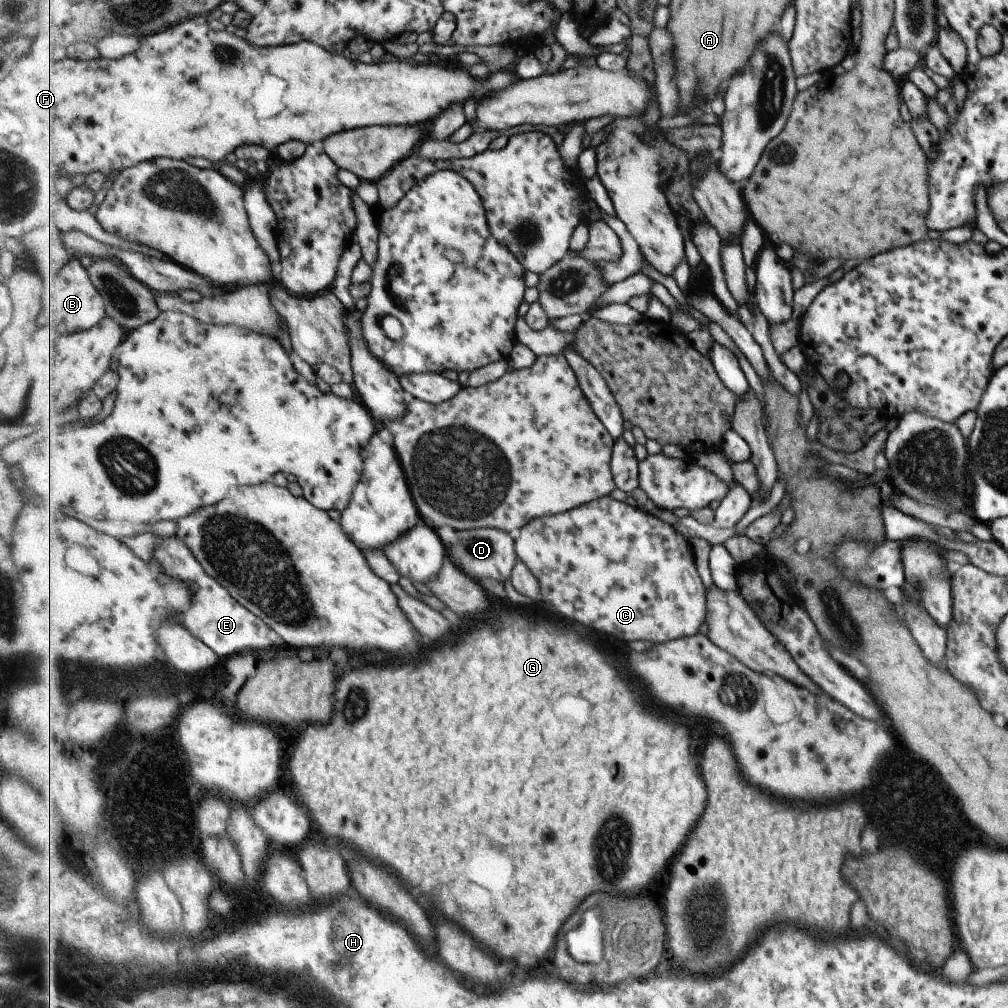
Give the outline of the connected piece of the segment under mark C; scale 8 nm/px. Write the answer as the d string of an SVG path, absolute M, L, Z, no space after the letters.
M610 495L604 496L599 500L594 500L579 508L574 508L569 512L532 520L516 535L516 549L518 558L538 579L543 600L549 606L555 606L555 610L559 610L569 620L579 622L579 624L583 624L583 626L587 626L587 628L591 628L591 630L595 630L599 634L605 634L605 636L611 636L611 638L617 638L617 640L649 640L649 642L662 643L698 635L701 626L705 622L707 623L706 589L703 586L703 580L701 580L701 575L698 571L696 554L690 539L679 534L673 528L673 525L663 522L657 516L643 512L637 506L630 506L623 501L615 500Z

